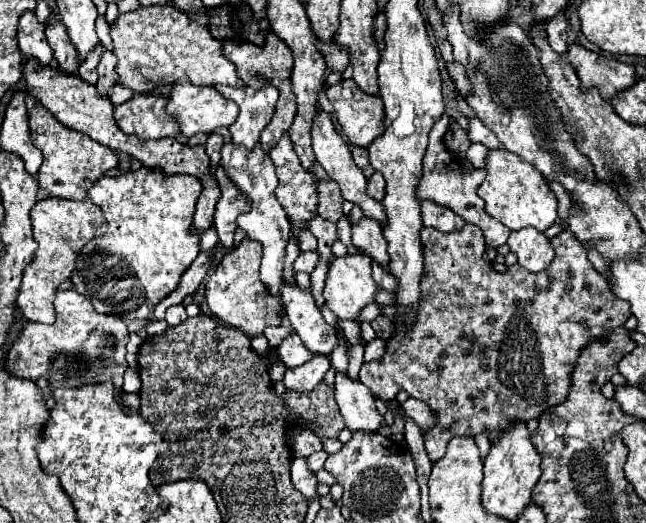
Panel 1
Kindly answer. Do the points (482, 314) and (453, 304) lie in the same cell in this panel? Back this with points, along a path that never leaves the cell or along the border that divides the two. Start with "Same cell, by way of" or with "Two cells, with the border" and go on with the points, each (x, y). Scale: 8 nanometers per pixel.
Same cell, by way of (464, 314)

